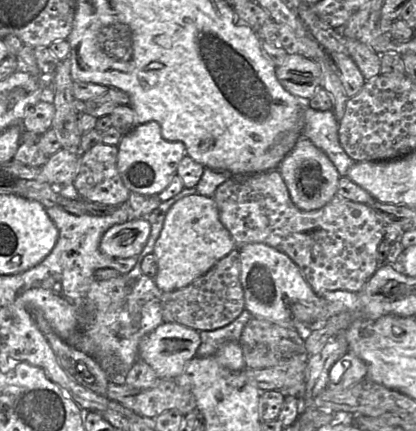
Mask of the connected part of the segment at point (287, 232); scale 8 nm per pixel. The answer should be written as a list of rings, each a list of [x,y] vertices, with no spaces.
[[[277,169],[248,175],[232,175],[217,188],[213,198],[220,221],[233,237],[236,248],[250,243],[263,243],[284,252],[299,267],[308,284],[319,295],[336,290],[359,293],[379,268],[379,245],[385,237],[385,223],[369,205],[336,195],[320,209],[300,210],[293,203]]]

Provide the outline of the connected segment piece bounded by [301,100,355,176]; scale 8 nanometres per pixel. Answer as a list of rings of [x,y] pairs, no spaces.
[[[301,100],[301,102],[307,103],[307,105],[304,105],[303,107],[302,137],[308,138],[329,157],[340,176],[347,176],[350,167],[355,163],[355,161],[348,156],[341,146],[338,133],[339,122],[337,121],[333,110],[315,110],[308,105],[309,100]]]

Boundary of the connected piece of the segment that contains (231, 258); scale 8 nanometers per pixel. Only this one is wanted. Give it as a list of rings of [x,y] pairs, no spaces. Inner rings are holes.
[[[239,249],[232,250],[188,286],[164,292],[161,308],[164,322],[178,323],[198,332],[216,330],[236,320],[245,309],[244,290],[240,281]]]

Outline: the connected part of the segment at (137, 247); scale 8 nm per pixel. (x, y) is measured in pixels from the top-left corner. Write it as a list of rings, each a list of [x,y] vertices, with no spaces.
[[[132,219],[109,228],[101,239],[100,249],[104,254],[117,258],[139,256],[150,233],[151,224],[147,219]]]

